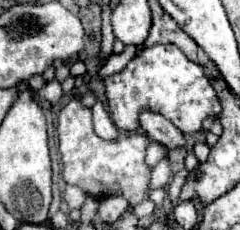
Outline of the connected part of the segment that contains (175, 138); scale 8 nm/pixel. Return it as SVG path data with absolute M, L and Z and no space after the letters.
M142 112L140 114L140 124L142 130L156 142L164 144L168 150L176 150L176 148L186 148L188 140L186 136L164 116L160 114L150 114L150 112Z

